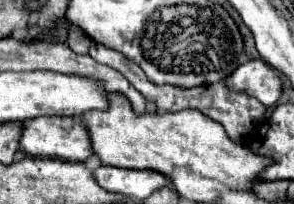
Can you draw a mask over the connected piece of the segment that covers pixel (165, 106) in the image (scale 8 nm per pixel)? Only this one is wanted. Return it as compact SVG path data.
M91 43L89 57L93 57L101 65L107 65L107 67L119 71L147 101L153 101L159 111L175 113L175 111L183 111L183 109L197 109L203 115L211 117L213 121L221 123L225 127L225 133L229 135L229 139L235 141L235 143L243 141L261 123L261 119L263 119L263 115L267 111L267 107L259 99L249 97L247 93L231 91L231 89L227 89L227 85L223 81L213 83L213 85L193 87L193 89L179 89L179 87L173 87L173 85L151 85L151 81L147 81L147 75L139 69L139 65L135 65L131 59L127 59L121 53L115 53L113 49L107 49L107 47L99 45L99 43Z

